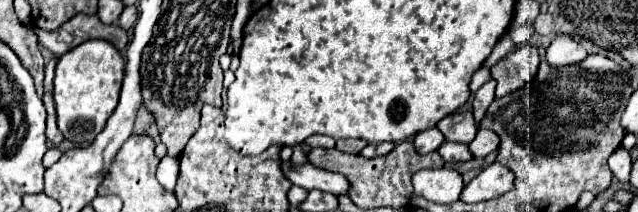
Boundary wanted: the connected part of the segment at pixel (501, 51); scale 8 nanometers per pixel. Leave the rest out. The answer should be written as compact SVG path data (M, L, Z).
M504 33L502 35L502 39L494 45L494 49L492 49L492 53L490 53L490 57L484 61L484 65L490 69L490 67L494 67L506 53L510 53L512 49L514 49L516 45L514 45L514 41L510 39L510 33Z

